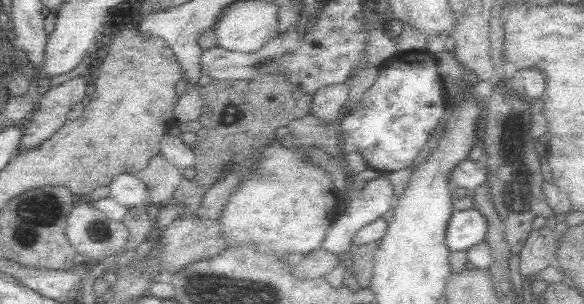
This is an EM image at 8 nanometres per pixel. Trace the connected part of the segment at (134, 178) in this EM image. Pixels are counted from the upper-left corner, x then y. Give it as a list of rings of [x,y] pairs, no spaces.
[[[127,172],[115,174],[108,186],[110,192],[109,198],[125,208],[145,203],[145,198],[148,196],[143,181],[137,175]]]

